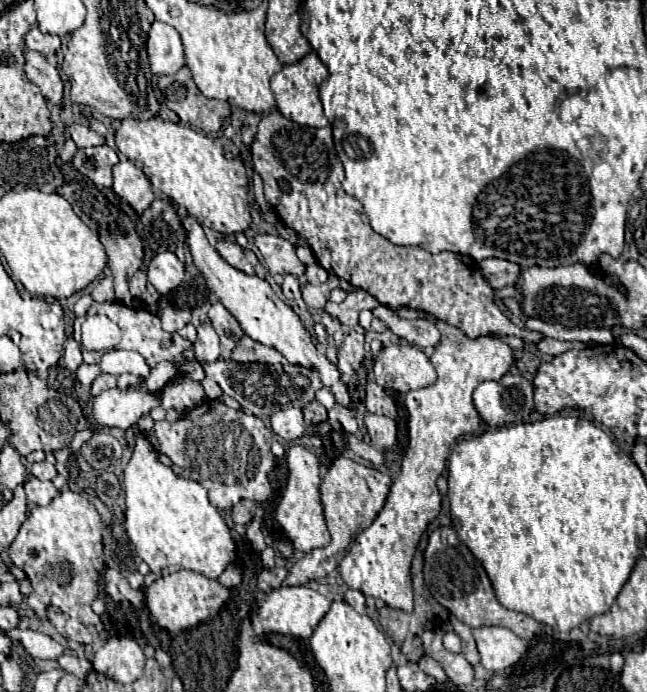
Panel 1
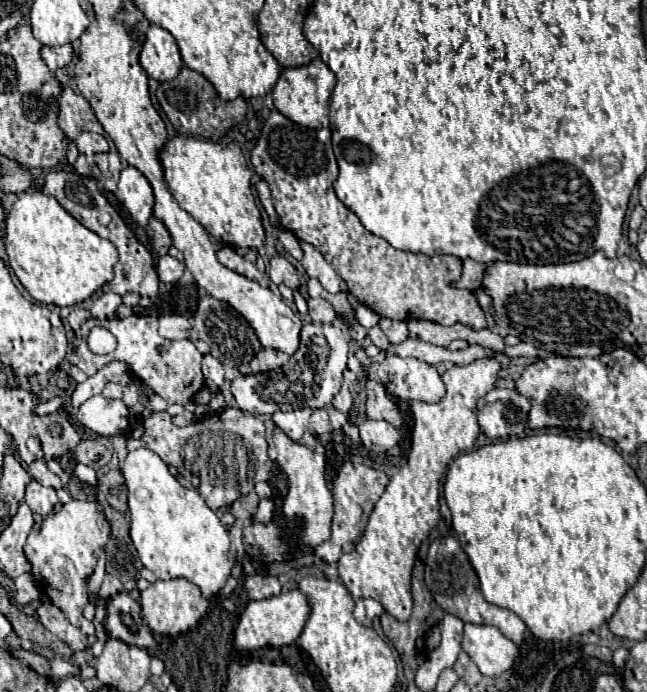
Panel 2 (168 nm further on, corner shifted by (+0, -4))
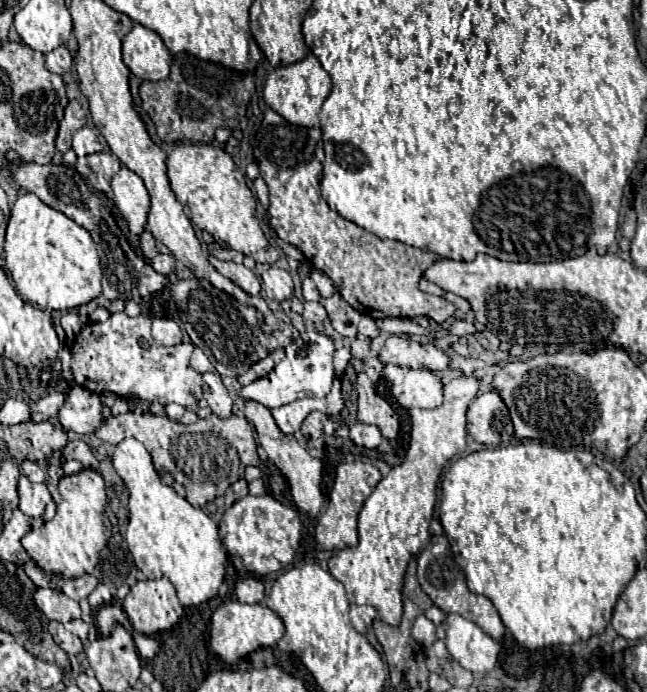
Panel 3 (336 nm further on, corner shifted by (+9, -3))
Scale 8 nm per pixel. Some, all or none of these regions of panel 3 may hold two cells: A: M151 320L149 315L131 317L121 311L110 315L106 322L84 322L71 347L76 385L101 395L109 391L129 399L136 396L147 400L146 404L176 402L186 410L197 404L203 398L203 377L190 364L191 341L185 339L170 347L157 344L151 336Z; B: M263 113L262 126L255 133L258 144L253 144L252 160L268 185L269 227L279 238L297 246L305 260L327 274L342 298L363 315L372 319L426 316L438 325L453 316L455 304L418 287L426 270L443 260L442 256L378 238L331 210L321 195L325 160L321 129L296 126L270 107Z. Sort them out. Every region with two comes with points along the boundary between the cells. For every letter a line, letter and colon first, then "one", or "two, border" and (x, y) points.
A: one
B: one

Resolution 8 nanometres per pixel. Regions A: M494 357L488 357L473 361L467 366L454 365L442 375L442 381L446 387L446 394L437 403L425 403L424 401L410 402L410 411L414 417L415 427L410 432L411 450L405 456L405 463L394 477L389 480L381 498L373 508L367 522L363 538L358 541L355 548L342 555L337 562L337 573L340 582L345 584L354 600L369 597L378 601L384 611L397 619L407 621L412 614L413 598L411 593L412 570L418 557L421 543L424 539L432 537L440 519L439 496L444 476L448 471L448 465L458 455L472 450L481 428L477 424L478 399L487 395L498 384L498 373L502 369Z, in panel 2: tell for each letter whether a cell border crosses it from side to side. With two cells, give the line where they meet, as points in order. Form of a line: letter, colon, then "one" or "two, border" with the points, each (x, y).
A: one

